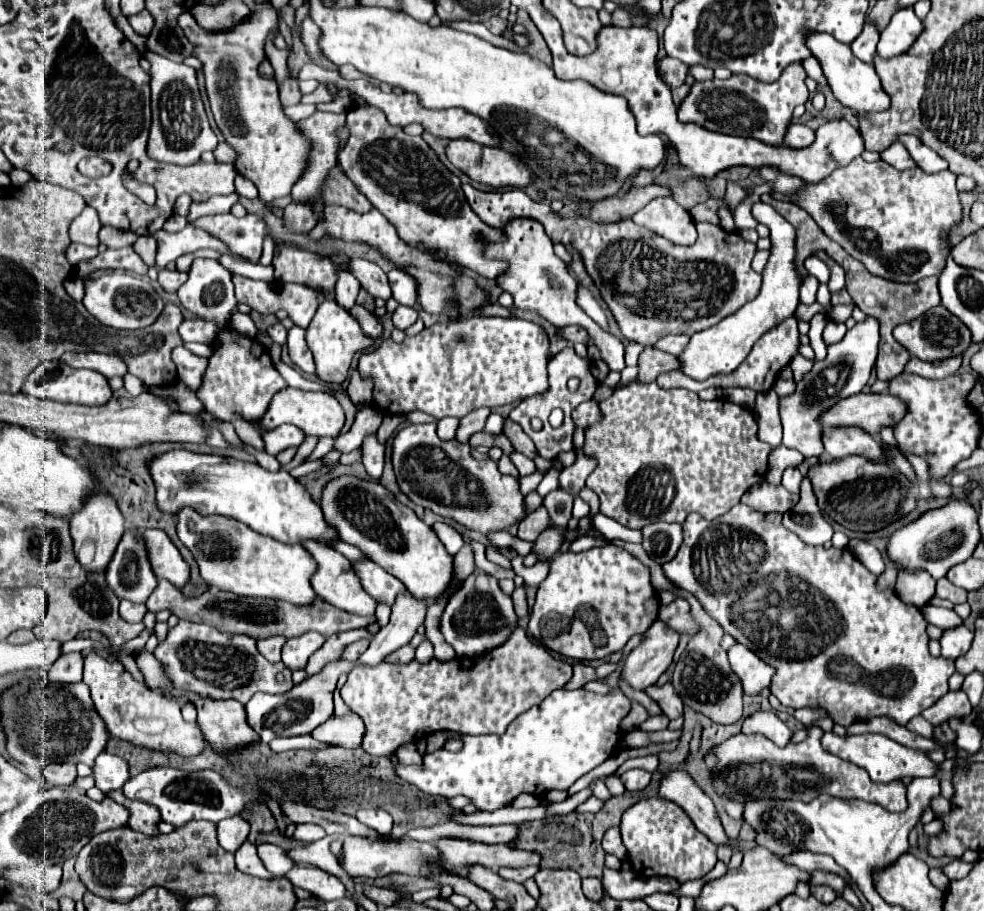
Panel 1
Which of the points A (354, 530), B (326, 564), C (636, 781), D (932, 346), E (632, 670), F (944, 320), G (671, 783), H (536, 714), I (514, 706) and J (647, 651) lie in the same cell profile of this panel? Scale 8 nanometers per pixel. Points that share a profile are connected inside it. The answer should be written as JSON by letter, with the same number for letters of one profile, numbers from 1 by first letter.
{"A":1,"B":2,"C":3,"D":4,"E":5,"F":4,"G":6,"H":7,"I":8,"J":5}

